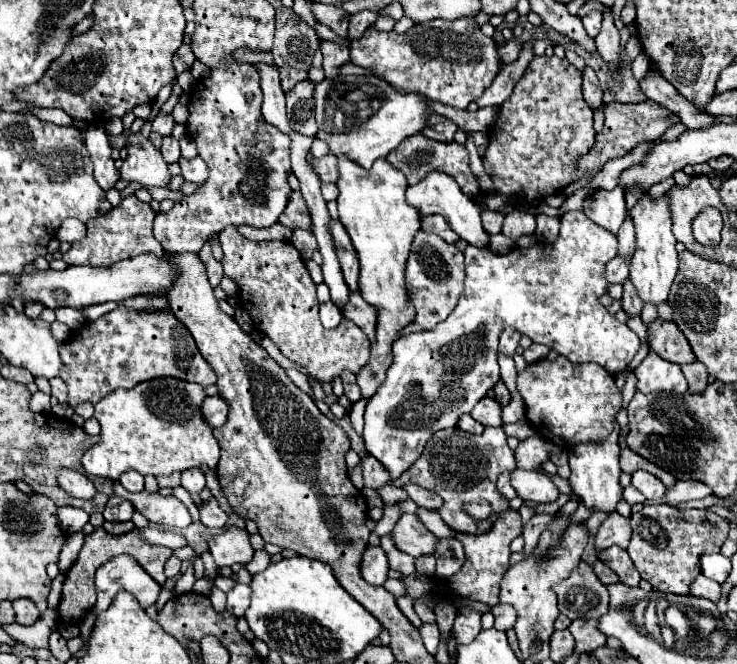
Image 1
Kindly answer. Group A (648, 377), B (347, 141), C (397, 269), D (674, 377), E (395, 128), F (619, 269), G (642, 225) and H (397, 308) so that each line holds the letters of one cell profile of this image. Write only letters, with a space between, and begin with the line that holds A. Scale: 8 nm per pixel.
A D
B E
C H
F
G

